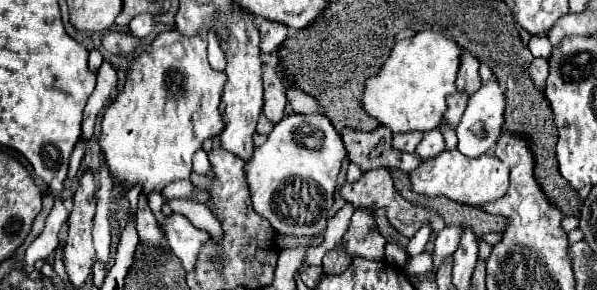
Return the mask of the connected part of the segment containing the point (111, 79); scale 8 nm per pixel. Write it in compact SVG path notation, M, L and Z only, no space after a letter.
M103 62L103 66L99 68L99 74L97 74L95 90L89 96L85 112L83 112L81 140L89 140L91 138L97 114L109 104L109 100L115 96L115 92L117 92L117 72L111 68L109 62Z

